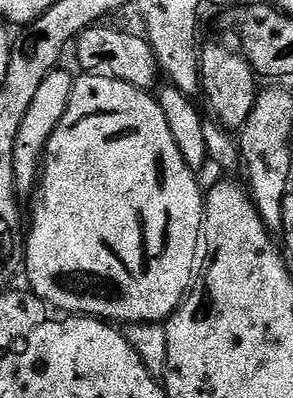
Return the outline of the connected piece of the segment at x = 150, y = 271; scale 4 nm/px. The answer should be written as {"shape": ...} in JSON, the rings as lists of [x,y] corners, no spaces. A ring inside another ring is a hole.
{"shape":[[[78,76],[73,83],[66,114],[59,120],[59,125],[55,127],[44,151],[43,168],[39,174],[41,202],[37,205],[33,226],[30,229],[28,226],[25,239],[23,273],[24,276],[29,276],[28,288],[36,297],[65,315],[95,317],[106,323],[125,321],[124,323],[129,325],[168,321],[190,292],[195,281],[195,270],[199,265],[199,246],[202,244],[201,220],[205,218],[205,199],[203,185],[201,189],[197,177],[198,174],[190,169],[183,155],[179,155],[179,147],[175,147],[171,127],[167,127],[167,119],[161,110],[161,102],[152,92],[136,89],[110,77]]]}

